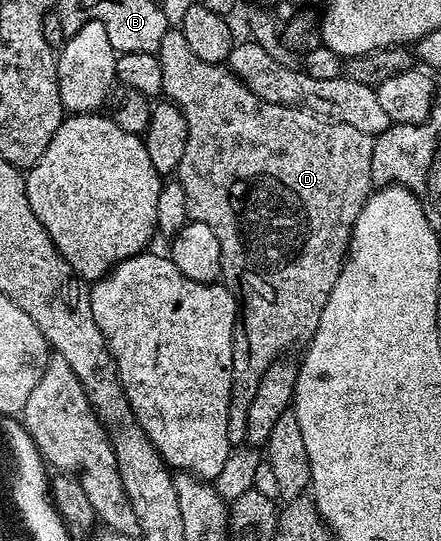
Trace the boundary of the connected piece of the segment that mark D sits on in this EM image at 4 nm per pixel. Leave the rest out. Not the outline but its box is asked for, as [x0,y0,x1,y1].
[157,30,374,446]

